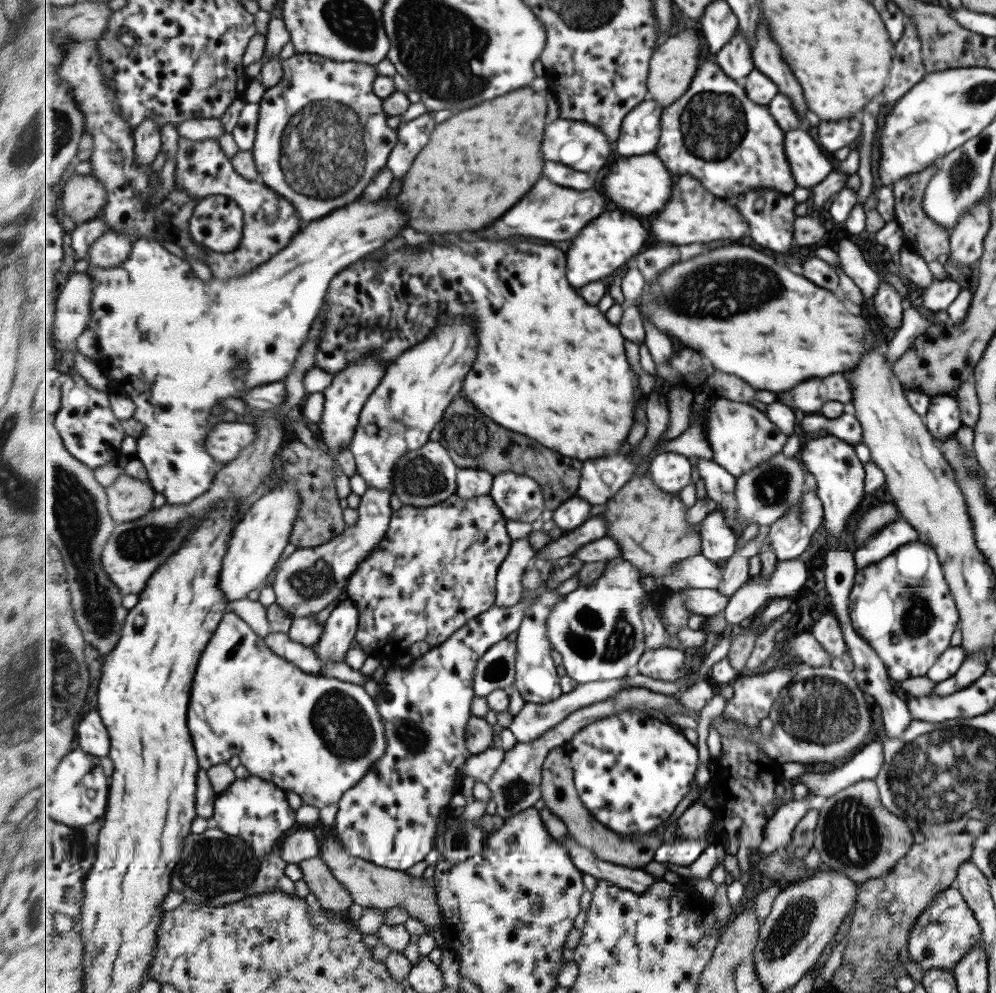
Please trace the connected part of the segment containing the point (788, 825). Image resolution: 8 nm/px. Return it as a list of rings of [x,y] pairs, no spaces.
[[[808,798],[801,801],[790,800],[781,808],[777,808],[776,813],[767,821],[765,825],[764,839],[758,852],[762,856],[773,854],[778,848],[786,846],[791,842],[791,834],[799,820],[803,818],[809,808]]]

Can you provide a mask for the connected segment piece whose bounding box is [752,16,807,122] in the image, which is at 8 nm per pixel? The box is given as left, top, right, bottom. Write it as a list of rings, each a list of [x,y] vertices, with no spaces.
[[[765,16],[761,17],[761,22],[758,22],[758,28],[757,44],[752,50],[754,65],[777,84],[781,93],[792,98],[803,122],[804,113],[807,111],[805,102],[803,102],[803,88],[801,88],[799,80],[795,78],[795,74],[791,72],[789,64],[783,60],[779,44],[771,38],[769,22]]]

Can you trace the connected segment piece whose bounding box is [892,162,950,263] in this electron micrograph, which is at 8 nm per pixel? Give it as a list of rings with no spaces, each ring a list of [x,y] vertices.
[[[937,162],[933,166],[929,166],[923,172],[899,178],[899,182],[895,182],[892,186],[892,196],[894,198],[894,220],[897,225],[903,230],[903,237],[905,237],[905,246],[910,251],[917,253],[923,257],[927,263],[930,260],[935,260],[941,254],[950,254],[948,241],[950,234],[945,232],[945,228],[941,228],[939,224],[935,224],[929,217],[923,214],[921,210],[921,196],[925,191],[925,186],[935,171],[937,171]]]

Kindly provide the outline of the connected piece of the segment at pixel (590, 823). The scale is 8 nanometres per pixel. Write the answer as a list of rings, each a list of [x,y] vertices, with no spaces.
[[[569,746],[557,747],[551,750],[545,759],[542,768],[543,782],[541,782],[542,800],[545,806],[566,822],[568,831],[574,840],[581,846],[590,848],[600,859],[627,865],[634,869],[643,869],[646,864],[655,860],[657,849],[663,844],[663,835],[659,832],[639,835],[636,852],[635,842],[628,836],[621,836],[621,844],[619,844],[619,833],[599,822],[599,819],[591,814],[575,788],[574,768],[569,751]]]

